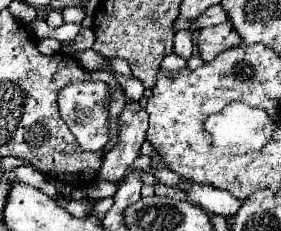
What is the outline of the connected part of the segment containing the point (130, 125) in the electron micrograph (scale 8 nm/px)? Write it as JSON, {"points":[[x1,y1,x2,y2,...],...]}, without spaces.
{"points":[[128,100,128,108,120,116,120,142,112,150,108,150,102,158,102,166,96,172,96,182,120,182,126,176,126,170,140,156,140,146,146,140,148,114,146,110]]}

